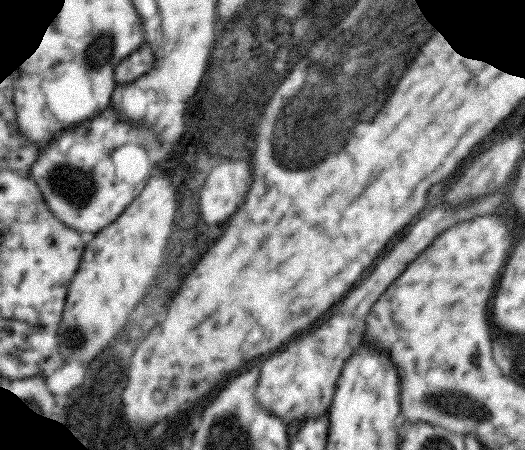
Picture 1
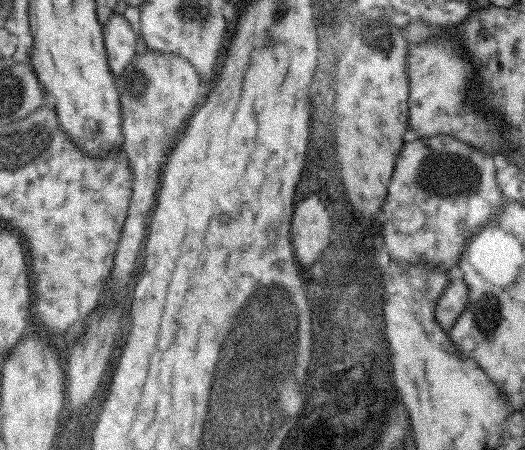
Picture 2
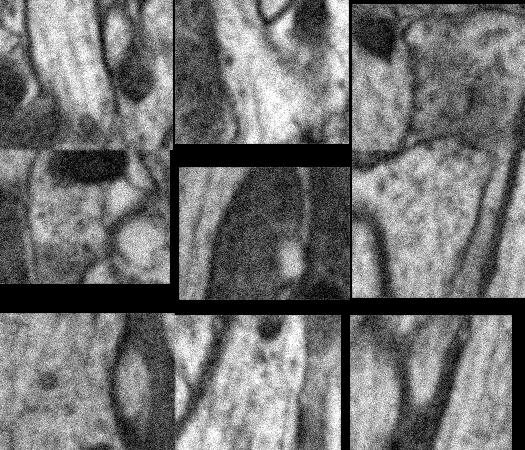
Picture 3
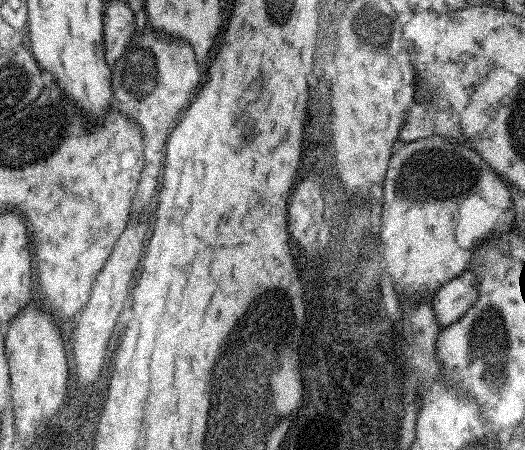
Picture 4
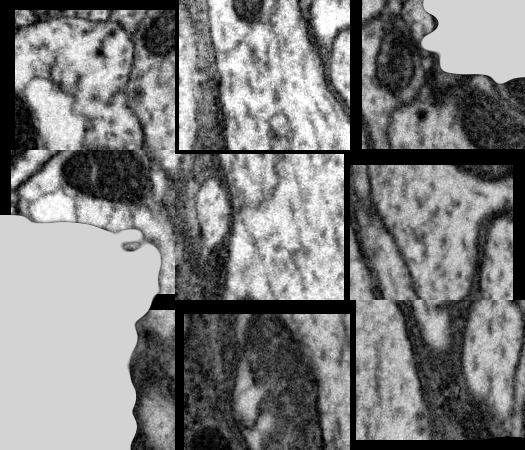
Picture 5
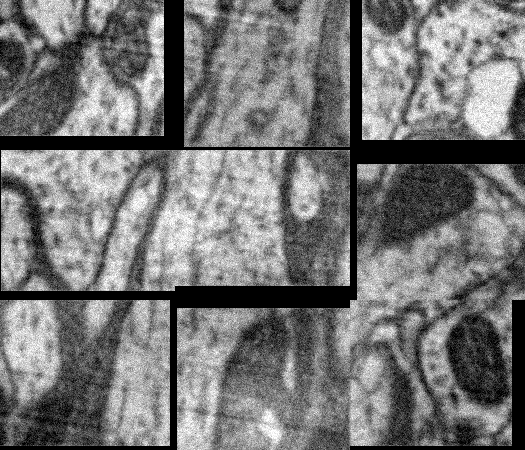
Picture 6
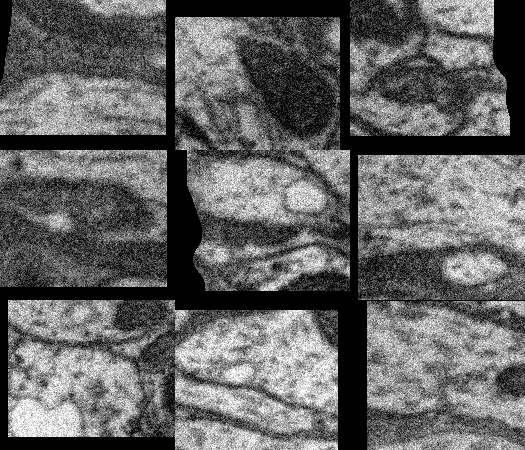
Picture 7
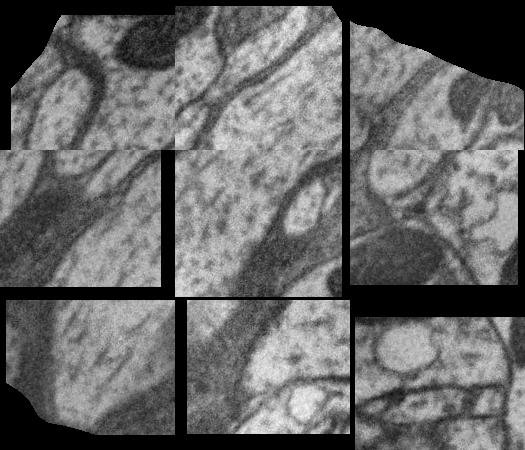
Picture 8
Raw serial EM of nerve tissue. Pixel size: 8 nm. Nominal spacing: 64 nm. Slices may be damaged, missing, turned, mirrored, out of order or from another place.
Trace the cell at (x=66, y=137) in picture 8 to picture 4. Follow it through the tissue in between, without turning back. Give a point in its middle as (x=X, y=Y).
(x=3, y=255)

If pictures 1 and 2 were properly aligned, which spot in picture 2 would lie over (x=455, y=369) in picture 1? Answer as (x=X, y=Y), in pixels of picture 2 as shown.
(x=25, y=185)

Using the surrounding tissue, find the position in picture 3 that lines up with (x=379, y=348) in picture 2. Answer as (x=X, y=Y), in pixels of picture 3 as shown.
(x=203, y=41)

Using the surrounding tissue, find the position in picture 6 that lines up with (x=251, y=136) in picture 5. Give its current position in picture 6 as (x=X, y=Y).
(x=285, y=133)

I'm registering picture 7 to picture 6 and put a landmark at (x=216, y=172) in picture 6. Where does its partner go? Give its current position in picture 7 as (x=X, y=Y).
(x=482, y=181)

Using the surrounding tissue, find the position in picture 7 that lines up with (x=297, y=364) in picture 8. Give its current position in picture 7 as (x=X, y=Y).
(x=334, y=171)

